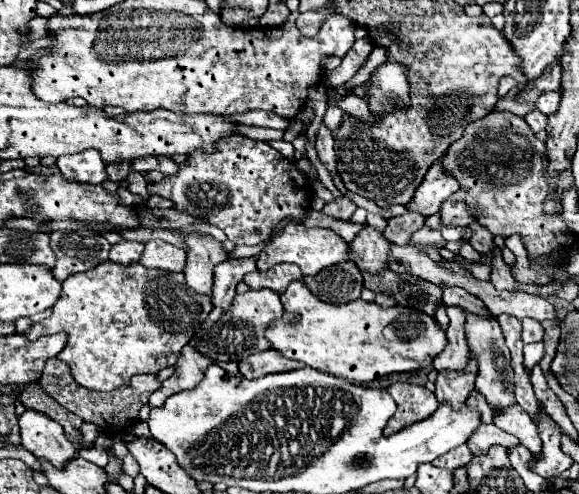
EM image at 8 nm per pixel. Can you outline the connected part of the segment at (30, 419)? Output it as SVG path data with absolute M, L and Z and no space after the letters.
M26 410L20 416L20 438L26 450L36 458L48 460L52 466L64 466L68 458L78 454L62 426L38 410Z

